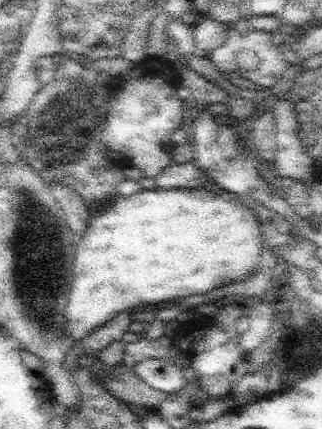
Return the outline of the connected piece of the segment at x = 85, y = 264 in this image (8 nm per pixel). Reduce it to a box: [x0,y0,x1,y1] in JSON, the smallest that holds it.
[64,187,264,345]

